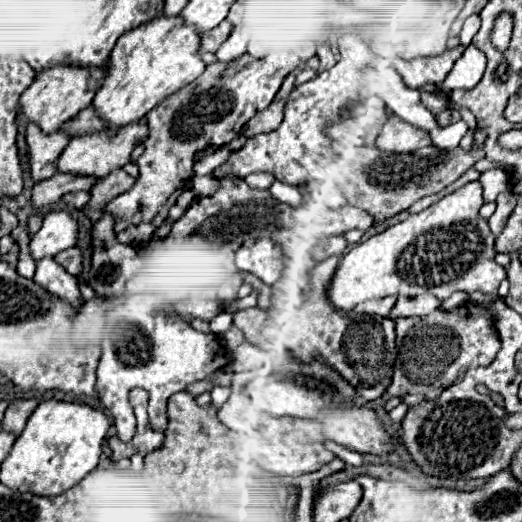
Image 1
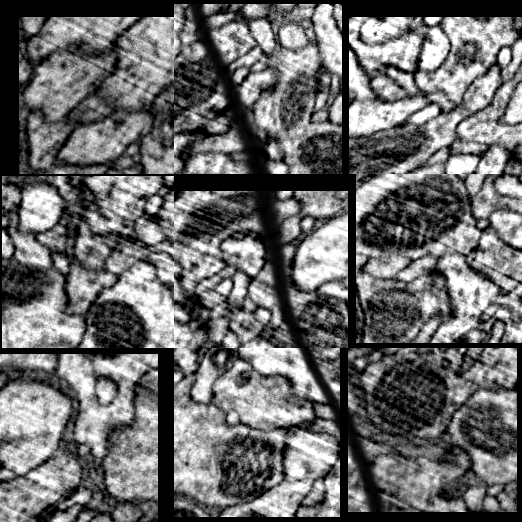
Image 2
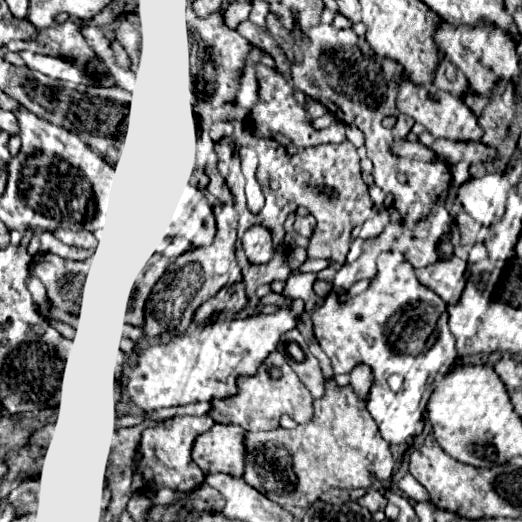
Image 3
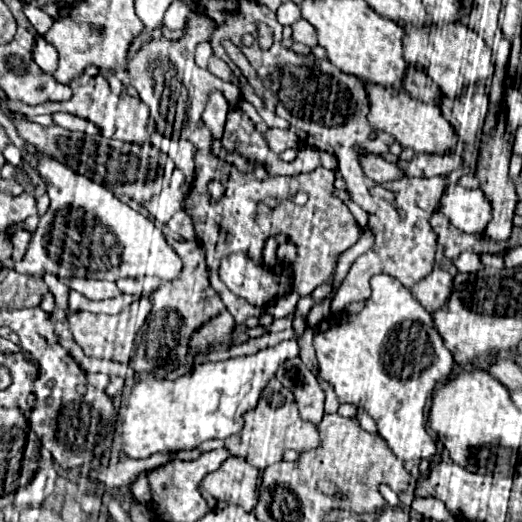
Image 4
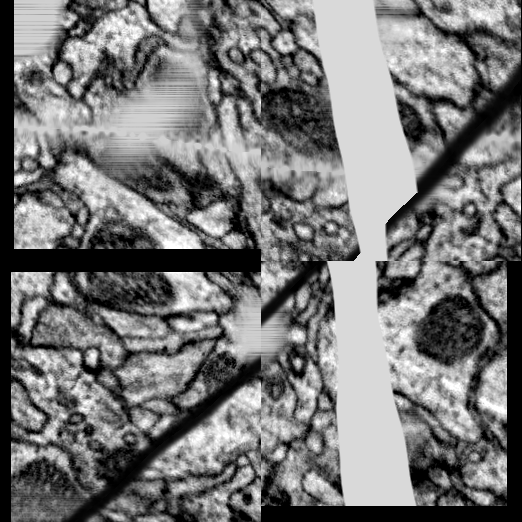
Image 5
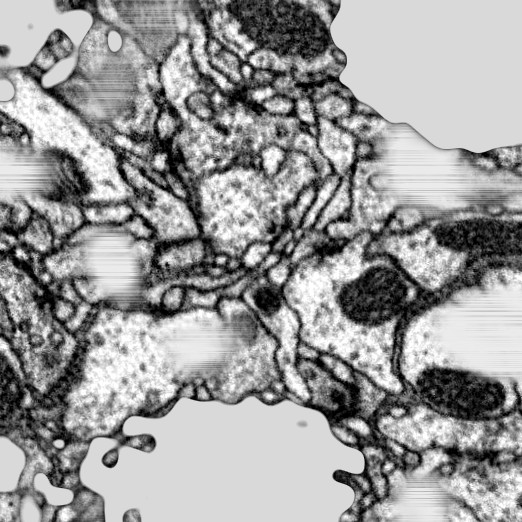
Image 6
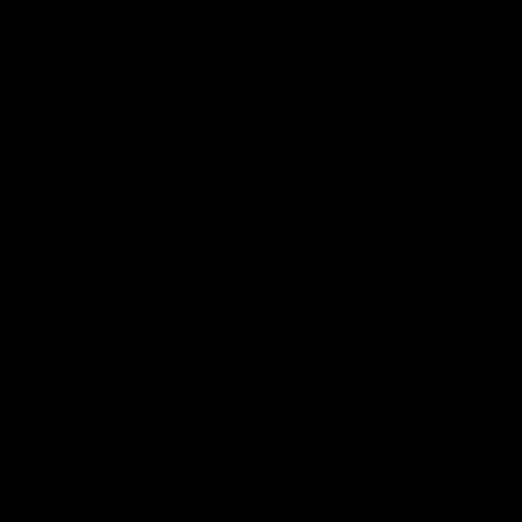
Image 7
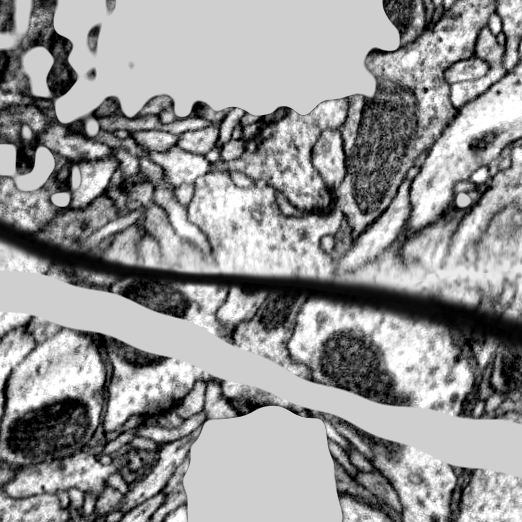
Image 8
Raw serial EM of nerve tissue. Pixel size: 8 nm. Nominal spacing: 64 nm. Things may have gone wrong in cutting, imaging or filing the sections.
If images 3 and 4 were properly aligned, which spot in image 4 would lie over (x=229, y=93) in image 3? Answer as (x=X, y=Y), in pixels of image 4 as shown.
(x=200, y=129)

